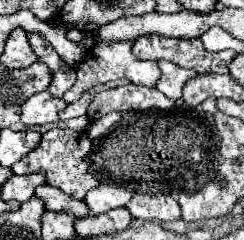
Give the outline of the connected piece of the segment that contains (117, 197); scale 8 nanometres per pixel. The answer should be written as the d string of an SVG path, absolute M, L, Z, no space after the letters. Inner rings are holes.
M100 184L96 188L92 188L84 202L90 206L92 214L104 214L112 208L120 208L120 206L126 206L126 202L132 198L132 192L128 192L126 188L120 188L120 186L106 186L106 184Z

